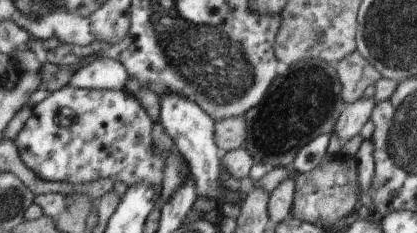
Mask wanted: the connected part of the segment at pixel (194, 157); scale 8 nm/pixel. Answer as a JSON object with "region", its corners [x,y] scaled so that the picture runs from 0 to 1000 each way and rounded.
{"region":[[[393,399],[384,416],[384,528],[393,541],[393,562],[408,579],[417,605],[417,635],[434,657],[446,687],[456,742],[465,760],[470,794],[470,837],[489,854],[513,854],[513,863],[537,863],[556,880],[580,876],[580,837],[566,820],[552,820],[532,785],[528,751],[530,652],[513,597],[516,515],[465,433],[427,408],[427,399]]]}

